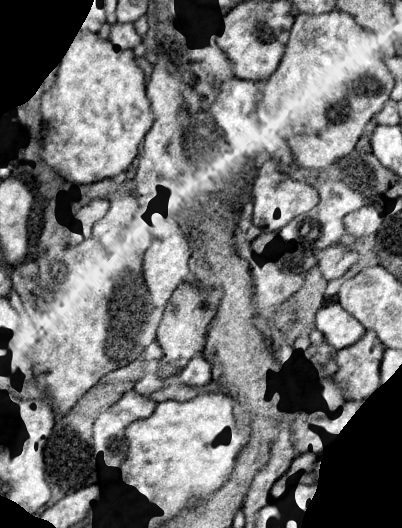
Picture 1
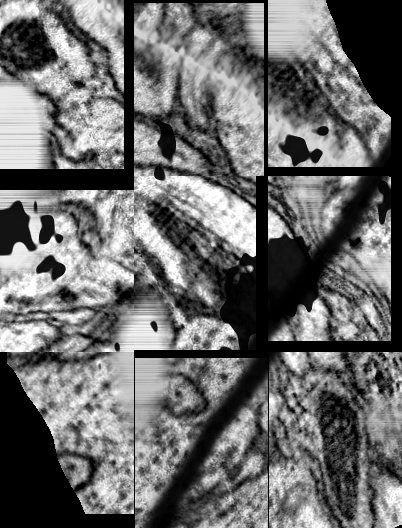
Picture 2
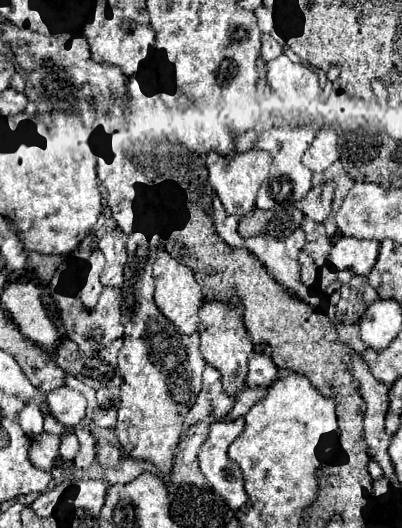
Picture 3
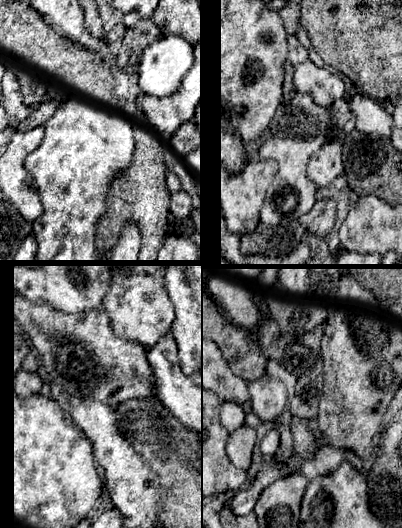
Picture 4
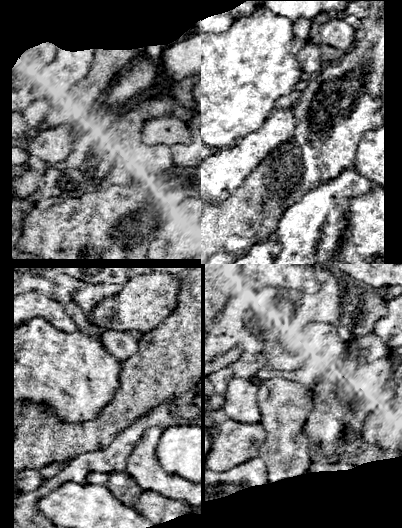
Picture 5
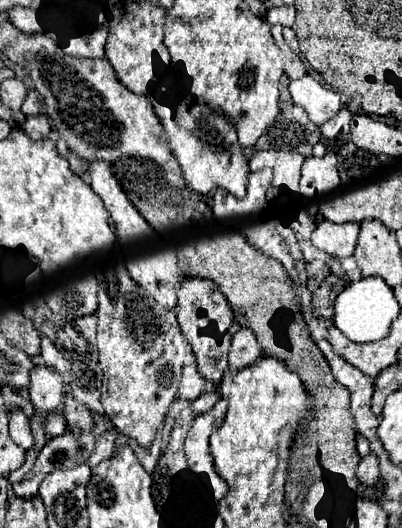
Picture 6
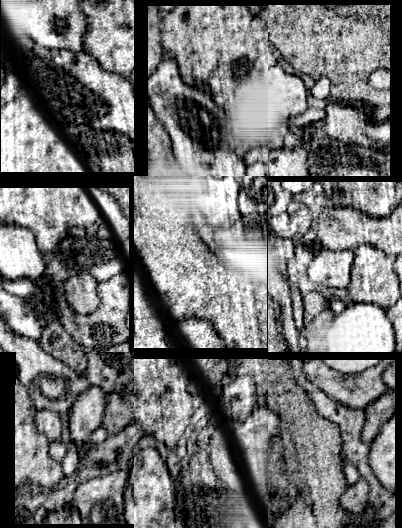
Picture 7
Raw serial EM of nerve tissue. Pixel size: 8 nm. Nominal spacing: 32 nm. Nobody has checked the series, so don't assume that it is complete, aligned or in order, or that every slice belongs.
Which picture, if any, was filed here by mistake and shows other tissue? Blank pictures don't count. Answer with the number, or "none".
2

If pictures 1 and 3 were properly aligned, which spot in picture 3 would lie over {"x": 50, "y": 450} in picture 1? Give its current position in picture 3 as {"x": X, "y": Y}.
{"x": 178, "y": 512}

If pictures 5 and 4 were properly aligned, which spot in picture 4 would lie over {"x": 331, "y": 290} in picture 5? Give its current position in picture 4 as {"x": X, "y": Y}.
{"x": 277, "y": 147}

